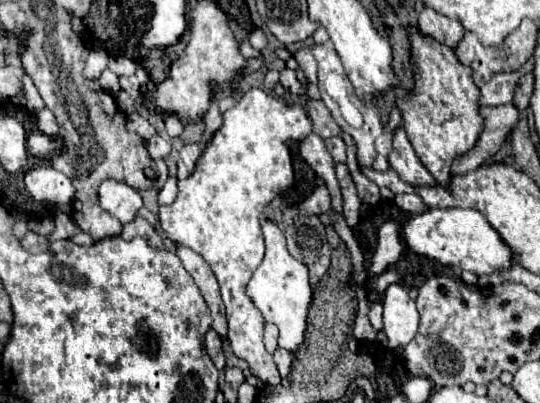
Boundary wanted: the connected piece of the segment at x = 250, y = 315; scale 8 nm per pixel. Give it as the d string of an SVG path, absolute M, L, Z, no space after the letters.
M262 88L248 90L240 102L224 112L224 124L222 128L212 136L210 144L202 152L196 170L186 178L178 182L178 196L170 206L160 206L160 226L166 232L170 240L176 244L186 244L194 252L200 252L204 260L210 264L212 272L216 274L216 280L220 284L222 300L226 306L226 318L228 318L228 338L232 344L232 350L238 358L246 360L250 366L250 372L256 374L264 384L276 386L280 384L280 374L276 374L276 364L272 356L266 352L262 336L264 336L264 316L254 306L250 296L246 294L246 284L252 278L254 270L260 266L264 258L264 236L260 230L260 214L262 208L272 202L274 196L284 192L292 180L292 158L288 140L304 140L312 132L312 122L300 104L300 100L294 100L288 104L284 98L272 96L270 92Z

